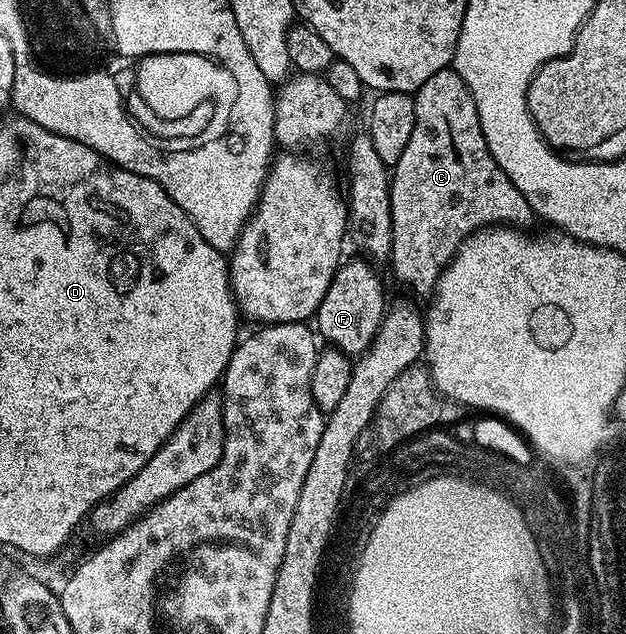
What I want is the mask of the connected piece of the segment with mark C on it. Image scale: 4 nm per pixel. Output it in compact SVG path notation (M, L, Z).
M452 67L431 74L431 78L417 88L413 101L417 113L411 139L399 162L391 168L389 205L393 245L389 260L399 283L406 284L415 295L429 298L441 271L453 260L453 255L468 236L494 226L529 226L525 224L534 223L535 217L531 206L527 206L527 198L515 190L515 182L511 182L511 178L499 170L495 158L491 158L483 138L483 126L479 126L475 98L471 98L471 90L467 90L463 78L459 78Z

